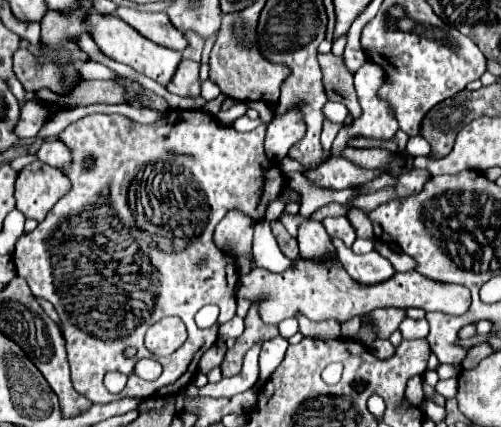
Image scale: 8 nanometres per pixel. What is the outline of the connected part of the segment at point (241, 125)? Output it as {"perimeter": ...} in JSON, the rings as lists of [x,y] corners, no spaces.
{"perimeter":[[[242,116],[242,118],[238,118],[232,126],[236,128],[236,130],[240,130],[240,132],[246,132],[246,130],[254,130],[256,126],[260,126],[262,121],[260,118],[257,119],[250,119],[248,116]]]}

